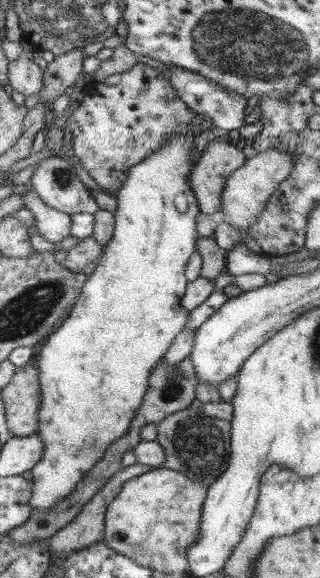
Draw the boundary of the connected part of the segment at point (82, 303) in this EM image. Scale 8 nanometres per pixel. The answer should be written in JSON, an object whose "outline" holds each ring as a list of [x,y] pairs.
{"outline":[[[179,129],[177,133],[173,133],[171,141],[161,149],[153,152],[153,154],[130,168],[127,180],[123,186],[116,192],[118,206],[114,214],[116,227],[112,239],[103,250],[102,255],[98,258],[98,265],[95,271],[88,276],[84,287],[82,288],[82,296],[72,306],[67,317],[59,324],[54,333],[49,336],[49,340],[43,346],[37,359],[37,368],[39,369],[39,382],[42,388],[42,401],[38,412],[39,428],[37,434],[44,440],[45,450],[42,459],[32,468],[33,488],[32,497],[30,500],[32,510],[46,511],[50,509],[55,502],[67,496],[77,484],[77,481],[82,478],[93,468],[95,462],[99,462],[100,458],[105,454],[108,444],[117,440],[130,427],[132,416],[143,400],[143,395],[148,387],[148,378],[151,369],[165,356],[171,344],[175,341],[176,336],[186,328],[190,311],[182,307],[182,296],[186,293],[188,283],[185,276],[187,261],[191,256],[196,255],[196,242],[199,237],[196,231],[196,217],[199,216],[199,206],[195,194],[188,185],[188,176],[191,172],[190,158],[191,147],[195,143],[195,133],[187,131],[187,129]]]}

